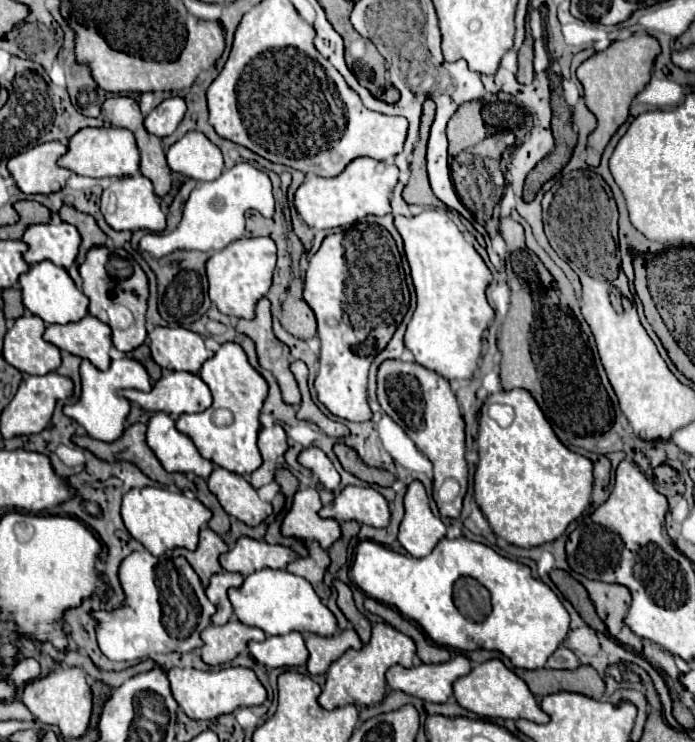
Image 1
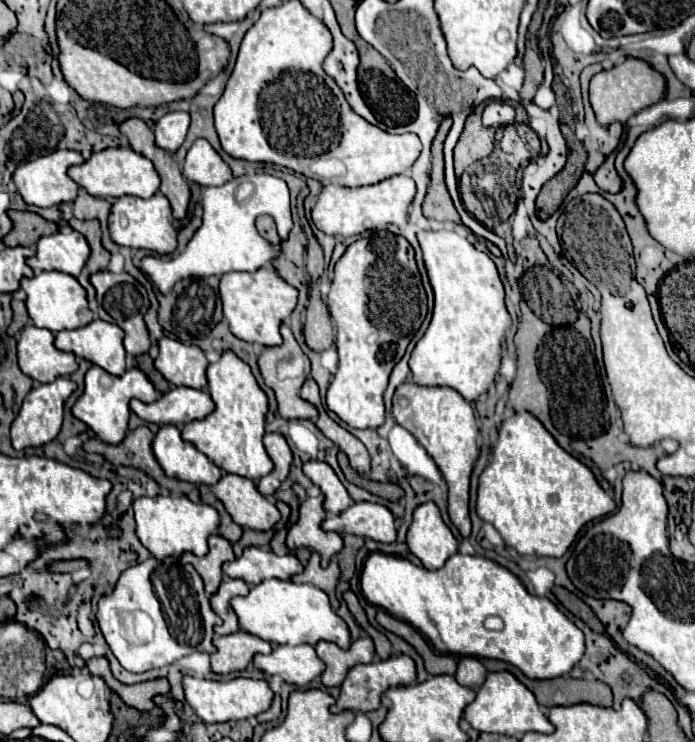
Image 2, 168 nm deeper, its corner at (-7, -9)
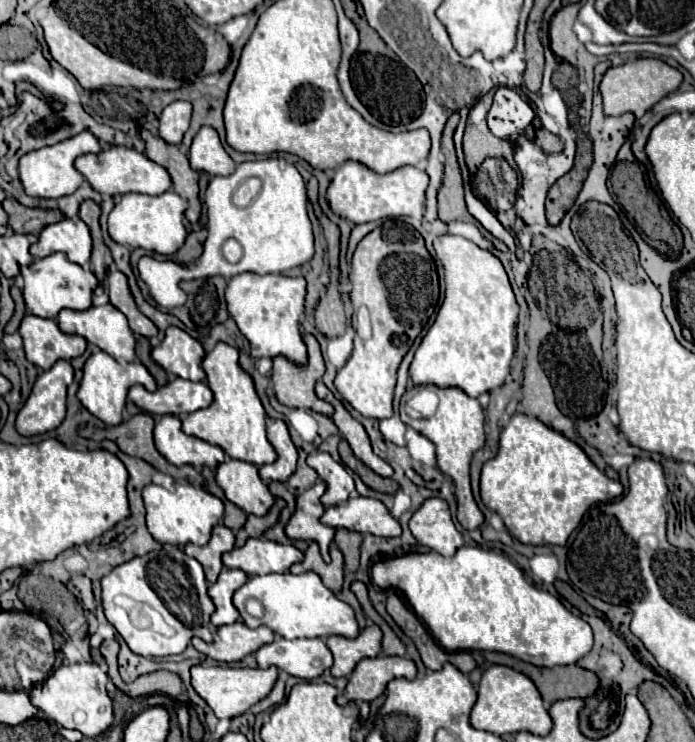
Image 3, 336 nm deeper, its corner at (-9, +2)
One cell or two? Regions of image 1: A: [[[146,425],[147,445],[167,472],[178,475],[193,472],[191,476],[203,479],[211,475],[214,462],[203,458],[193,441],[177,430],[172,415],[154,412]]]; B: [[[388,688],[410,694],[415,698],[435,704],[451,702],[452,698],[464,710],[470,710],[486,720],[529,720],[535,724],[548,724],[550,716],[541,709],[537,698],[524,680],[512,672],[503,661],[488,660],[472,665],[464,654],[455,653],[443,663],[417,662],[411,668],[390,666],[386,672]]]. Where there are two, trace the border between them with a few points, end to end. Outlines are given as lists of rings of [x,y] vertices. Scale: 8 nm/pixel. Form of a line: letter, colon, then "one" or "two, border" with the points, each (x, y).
A: one
B: two, border (473, 666), (469, 673), (462, 675), (452, 684), (453, 697)

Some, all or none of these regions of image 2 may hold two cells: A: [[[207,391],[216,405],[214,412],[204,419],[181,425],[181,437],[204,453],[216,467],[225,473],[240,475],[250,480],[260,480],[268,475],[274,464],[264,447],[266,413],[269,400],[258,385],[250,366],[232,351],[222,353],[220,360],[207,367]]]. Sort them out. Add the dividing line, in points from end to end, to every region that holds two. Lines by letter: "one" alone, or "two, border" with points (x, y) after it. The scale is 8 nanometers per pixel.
A: one

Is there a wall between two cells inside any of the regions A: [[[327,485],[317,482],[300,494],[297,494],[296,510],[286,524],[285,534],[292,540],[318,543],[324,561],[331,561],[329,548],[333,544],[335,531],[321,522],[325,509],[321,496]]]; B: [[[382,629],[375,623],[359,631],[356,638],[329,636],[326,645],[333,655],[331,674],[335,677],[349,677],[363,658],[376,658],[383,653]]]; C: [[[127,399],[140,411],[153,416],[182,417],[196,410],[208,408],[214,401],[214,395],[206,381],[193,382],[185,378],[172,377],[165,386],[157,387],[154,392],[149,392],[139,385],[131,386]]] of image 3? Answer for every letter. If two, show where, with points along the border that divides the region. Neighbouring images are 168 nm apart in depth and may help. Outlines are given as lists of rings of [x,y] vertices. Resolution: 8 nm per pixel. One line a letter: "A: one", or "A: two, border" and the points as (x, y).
A: one
B: one
C: one

